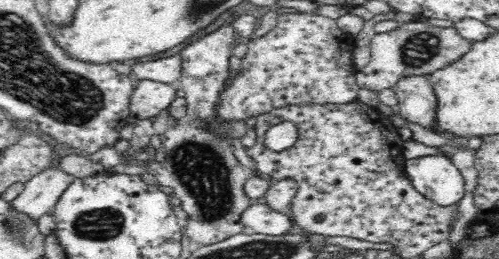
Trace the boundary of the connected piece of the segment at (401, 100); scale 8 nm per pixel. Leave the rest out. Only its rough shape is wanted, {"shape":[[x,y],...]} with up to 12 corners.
{"shape":[[428,75],[395,86],[397,111],[427,128],[437,97]]}

